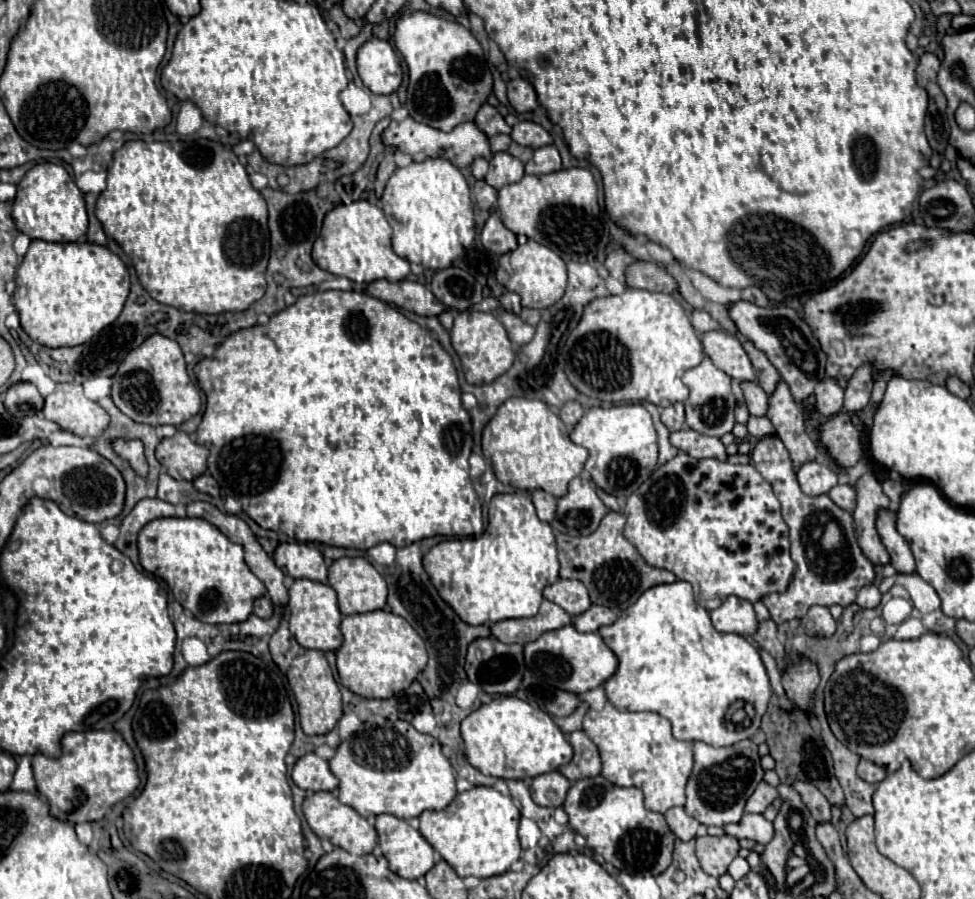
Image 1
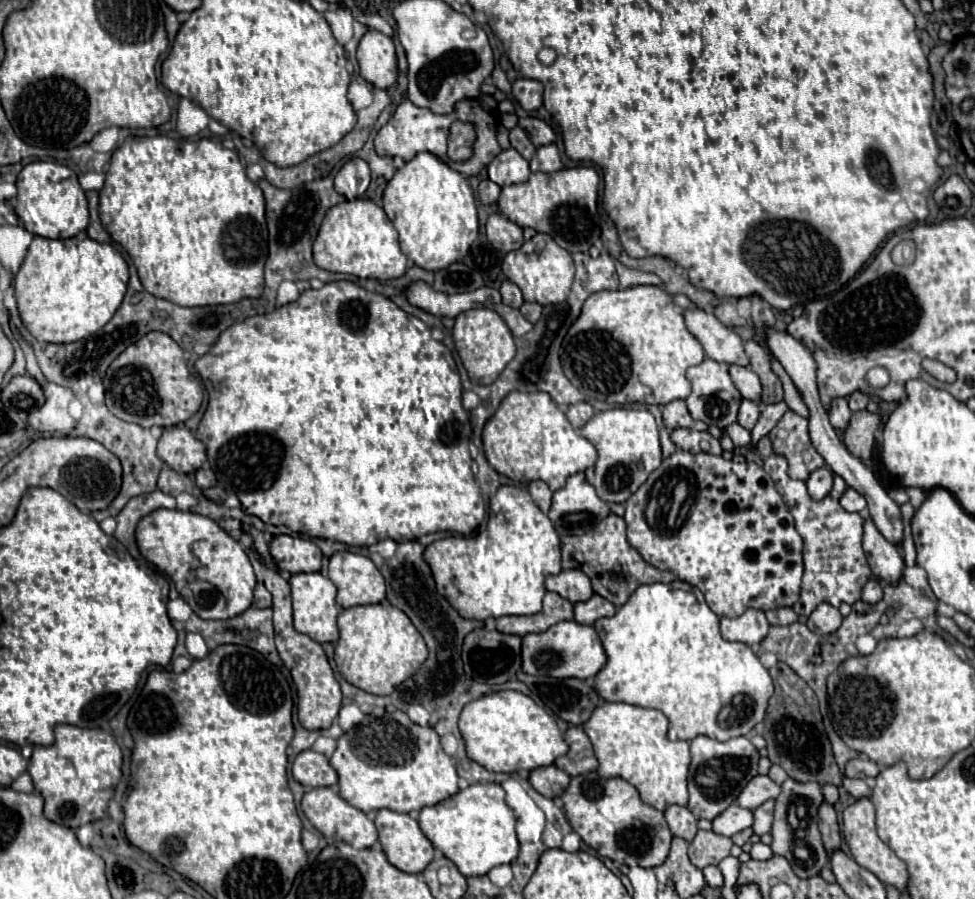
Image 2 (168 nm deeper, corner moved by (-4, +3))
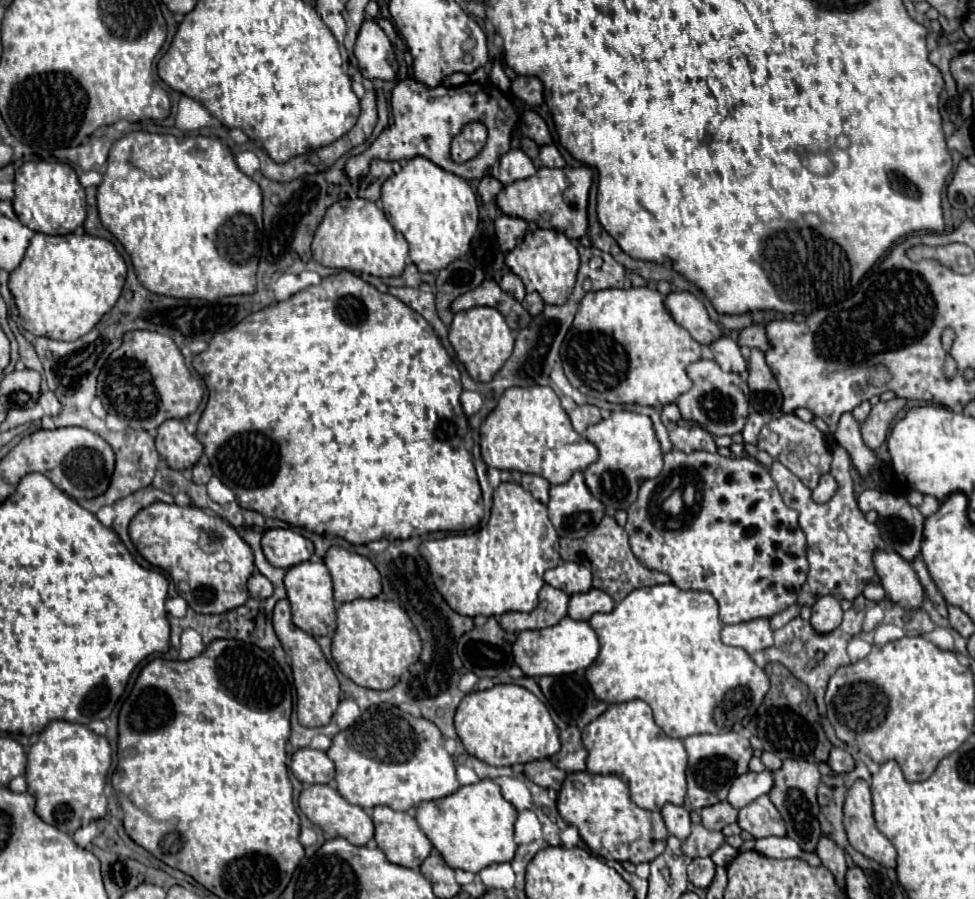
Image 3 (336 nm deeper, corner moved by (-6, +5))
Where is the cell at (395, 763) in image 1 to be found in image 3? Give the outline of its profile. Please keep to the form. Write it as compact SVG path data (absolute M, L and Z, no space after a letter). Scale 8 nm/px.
M379 705L365 711L353 727L339 731L327 757L335 763L337 791L359 807L387 805L395 811L407 811L421 801L435 801L459 789L455 763L445 751L439 727L423 717L415 719L407 711L391 705Z

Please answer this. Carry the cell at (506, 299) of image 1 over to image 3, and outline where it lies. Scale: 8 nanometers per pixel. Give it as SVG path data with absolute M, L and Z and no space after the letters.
M505 273L505 275L503 275L503 279L501 279L501 289L503 289L507 295L511 295L513 299L517 299L517 301L523 301L523 297L525 297L525 287L523 287L521 279L519 279L517 275L513 275L513 273Z

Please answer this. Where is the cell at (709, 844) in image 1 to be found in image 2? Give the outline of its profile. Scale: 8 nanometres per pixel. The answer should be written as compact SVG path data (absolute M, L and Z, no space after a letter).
M697 831L695 839L689 843L689 859L699 869L707 865L719 865L719 861L729 855L731 845L733 841L729 837L713 831Z

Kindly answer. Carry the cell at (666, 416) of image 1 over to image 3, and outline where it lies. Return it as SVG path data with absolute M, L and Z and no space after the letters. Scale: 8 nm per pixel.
M669 403L669 405L663 407L663 411L661 411L661 421L663 421L663 425L671 425L671 423L681 421L681 411L679 411L677 403Z

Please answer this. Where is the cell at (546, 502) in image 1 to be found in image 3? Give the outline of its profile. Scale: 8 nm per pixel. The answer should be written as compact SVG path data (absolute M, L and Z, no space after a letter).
M523 475L521 481L523 489L527 489L535 499L539 499L543 505L549 501L549 481L539 475Z

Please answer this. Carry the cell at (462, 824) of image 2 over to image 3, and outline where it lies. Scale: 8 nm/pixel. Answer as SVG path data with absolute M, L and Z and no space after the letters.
M481 779L479 783L459 787L443 799L419 803L415 817L423 833L443 855L447 865L451 865L451 869L479 873L491 863L511 861L517 851L513 841L513 825L517 817L515 807L503 799L499 785L491 779Z

